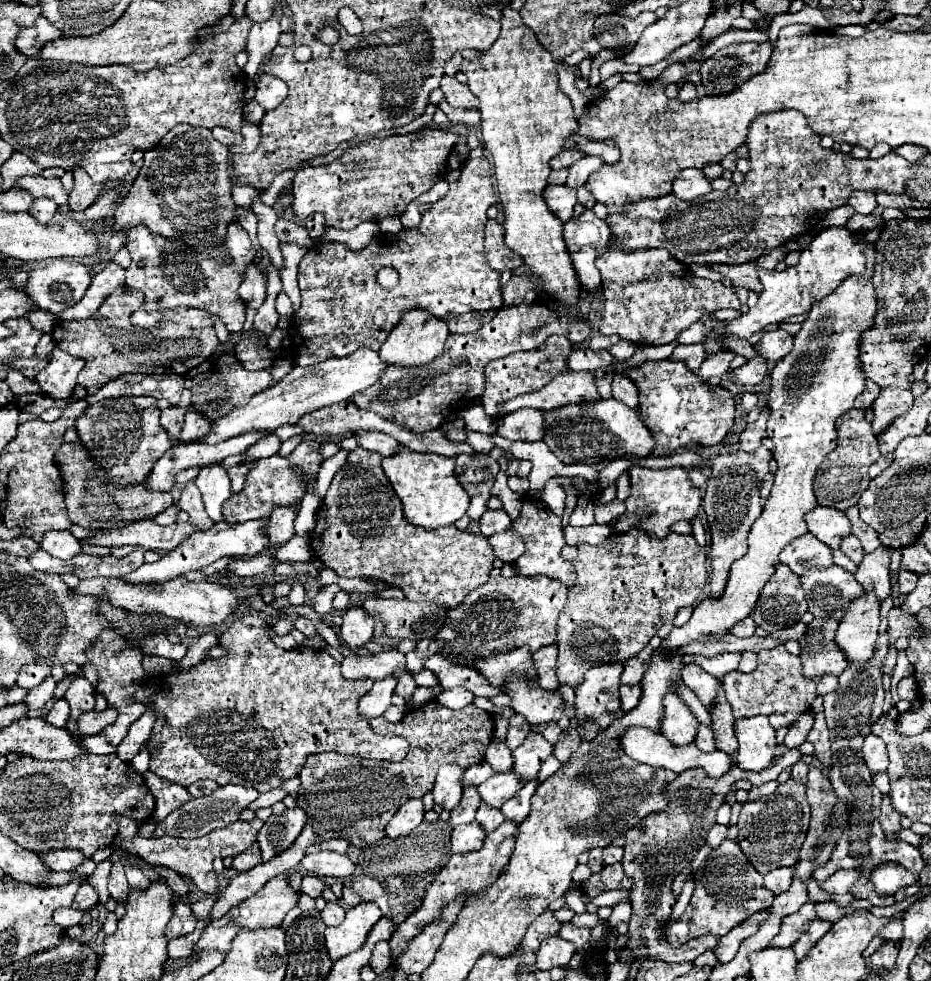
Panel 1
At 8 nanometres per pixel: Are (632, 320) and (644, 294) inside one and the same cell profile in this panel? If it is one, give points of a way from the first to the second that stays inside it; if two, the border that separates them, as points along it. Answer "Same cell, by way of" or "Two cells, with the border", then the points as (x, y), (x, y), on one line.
Same cell, by way of (647, 311)

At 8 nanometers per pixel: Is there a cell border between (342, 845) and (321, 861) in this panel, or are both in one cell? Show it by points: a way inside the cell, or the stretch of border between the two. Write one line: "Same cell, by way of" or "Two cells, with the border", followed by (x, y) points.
Two cells, with the border (315, 850), (329, 850), (337, 852), (338, 854), (347, 854)

